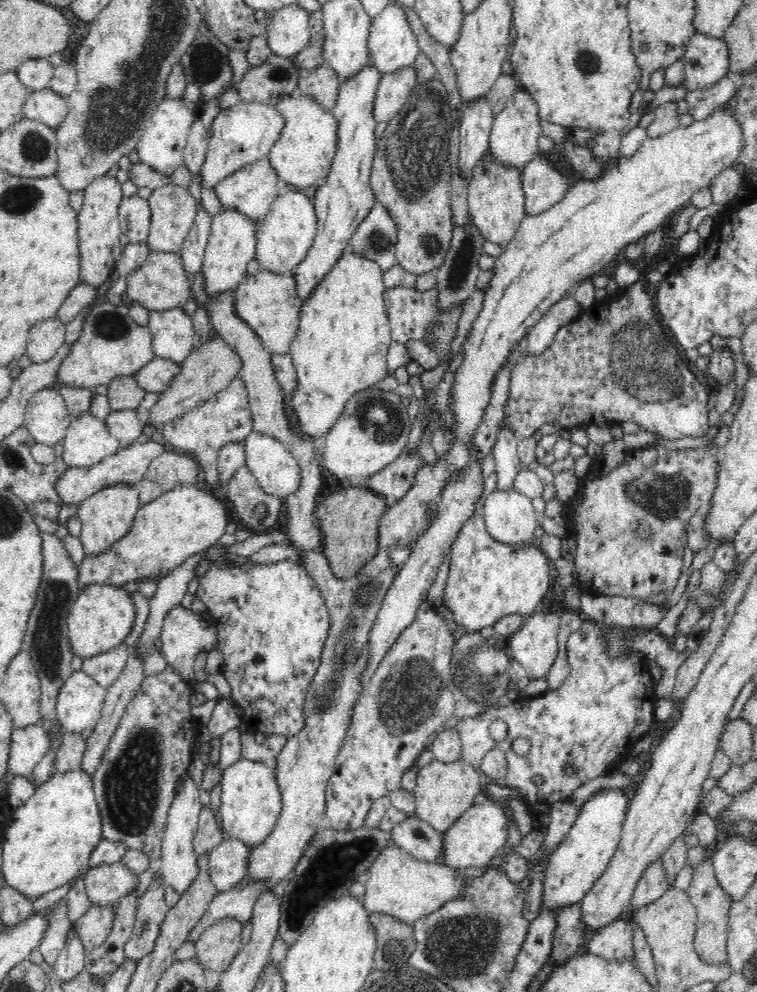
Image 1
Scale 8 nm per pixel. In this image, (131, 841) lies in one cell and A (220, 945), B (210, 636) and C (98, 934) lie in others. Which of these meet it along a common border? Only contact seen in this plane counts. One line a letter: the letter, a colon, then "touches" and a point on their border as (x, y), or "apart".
A: apart
B: touches (179, 674)
C: apart

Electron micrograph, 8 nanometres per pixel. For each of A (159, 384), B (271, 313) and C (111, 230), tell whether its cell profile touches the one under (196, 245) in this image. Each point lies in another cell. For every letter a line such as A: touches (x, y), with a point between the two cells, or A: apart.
A: apart
B: apart
C: apart

